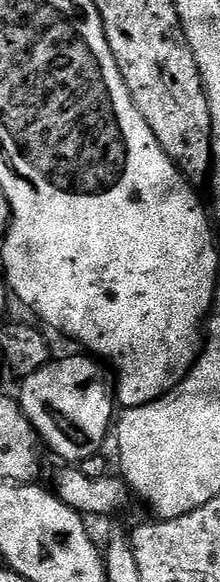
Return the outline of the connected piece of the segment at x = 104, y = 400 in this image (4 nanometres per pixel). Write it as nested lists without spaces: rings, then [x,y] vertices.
[[[83,356],[49,360],[47,365],[23,378],[24,386],[18,392],[24,414],[36,428],[41,442],[47,448],[49,445],[64,463],[79,463],[101,452],[104,440],[107,437],[109,440],[118,409],[113,382],[108,382],[104,374],[105,366],[91,356]]]

